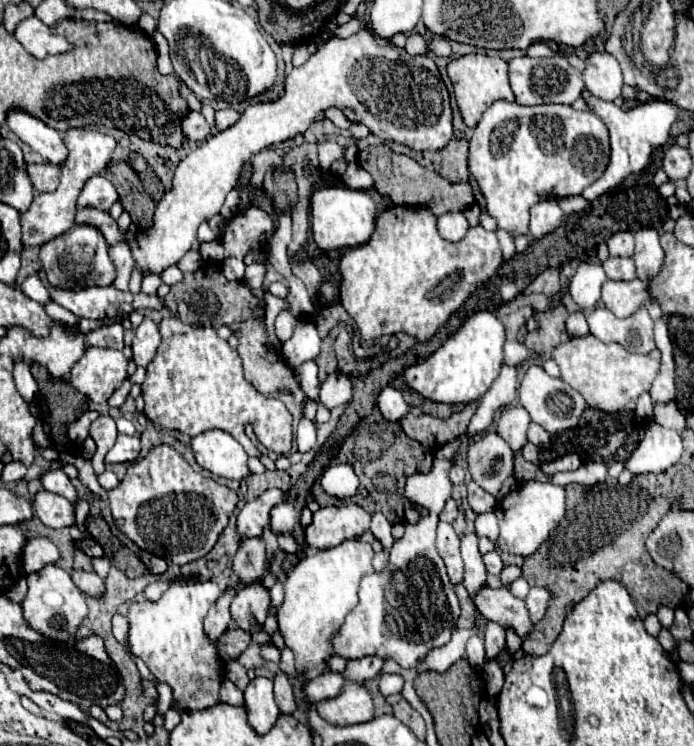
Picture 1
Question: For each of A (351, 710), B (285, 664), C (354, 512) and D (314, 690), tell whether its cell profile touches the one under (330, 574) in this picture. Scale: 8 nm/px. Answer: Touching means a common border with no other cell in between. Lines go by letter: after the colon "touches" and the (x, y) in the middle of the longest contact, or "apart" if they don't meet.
A: apart
B: touches (294, 658)
C: touches (333, 546)
D: touches (314, 678)

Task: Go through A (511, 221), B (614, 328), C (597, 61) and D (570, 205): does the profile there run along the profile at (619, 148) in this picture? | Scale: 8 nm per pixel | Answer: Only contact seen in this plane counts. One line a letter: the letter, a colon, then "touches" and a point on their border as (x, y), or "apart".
A: touches (609, 154)
B: apart
C: touches (597, 96)
D: touches (586, 199)

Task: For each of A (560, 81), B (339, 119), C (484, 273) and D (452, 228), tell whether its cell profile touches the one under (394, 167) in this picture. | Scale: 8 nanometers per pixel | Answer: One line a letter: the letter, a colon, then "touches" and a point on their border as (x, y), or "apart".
A: apart
B: apart
C: touches (415, 206)
D: touches (449, 211)

